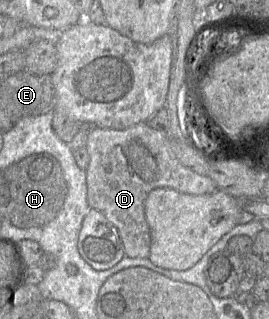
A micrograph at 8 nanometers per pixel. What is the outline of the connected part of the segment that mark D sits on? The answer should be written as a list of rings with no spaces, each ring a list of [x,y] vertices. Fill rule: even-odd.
[[[146,122],[137,123],[126,129],[97,127],[88,133],[86,149],[90,156],[86,169],[87,201],[90,208],[102,212],[117,228],[125,256],[147,258],[150,253],[151,236],[145,216],[145,199],[156,188],[172,188],[179,192],[201,195],[216,191],[216,183],[208,175],[200,175],[184,166],[175,156],[167,133],[151,128]]]

